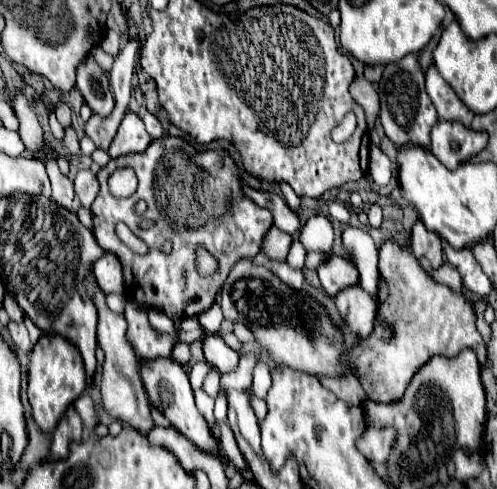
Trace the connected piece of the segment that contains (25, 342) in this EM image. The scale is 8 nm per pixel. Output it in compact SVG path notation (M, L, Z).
M9 323L9 333L11 333L11 339L15 343L17 349L29 353L33 349L31 341L29 341L29 335L27 335L27 329L23 323Z

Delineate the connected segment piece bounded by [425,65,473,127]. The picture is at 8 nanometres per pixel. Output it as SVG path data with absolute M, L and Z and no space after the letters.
M431 65L425 71L427 77L427 95L431 97L439 119L443 121L459 121L467 127L471 127L471 119L473 119L473 111L469 111L469 107L465 107L465 103L455 95L453 89L449 89L449 85L443 81L443 77L437 73L437 69Z

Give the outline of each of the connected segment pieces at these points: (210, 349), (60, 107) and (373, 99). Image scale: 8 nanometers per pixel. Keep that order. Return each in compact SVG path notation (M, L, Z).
M213 335L203 337L203 355L205 355L205 361L221 374L228 372L239 361L237 352Z
M59 101L59 103L57 103L55 115L57 115L57 121L59 121L65 129L67 129L67 127L71 127L71 109L69 109L63 101Z
M357 77L353 81L353 85L351 85L351 95L363 107L365 119L367 119L367 127L371 131L373 125L375 125L375 119L379 115L379 97L377 97L377 91L371 87L371 83L365 77Z

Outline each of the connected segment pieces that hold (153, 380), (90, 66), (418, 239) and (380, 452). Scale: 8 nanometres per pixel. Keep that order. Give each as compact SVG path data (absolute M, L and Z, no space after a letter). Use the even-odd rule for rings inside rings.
M153 359L153 361L141 361L141 381L145 385L145 391L151 399L151 403L163 411L167 415L167 419L171 421L171 425L175 429L179 429L187 439L191 439L199 449L203 451L209 451L209 453L219 453L219 447L217 447L217 441L213 439L209 427L207 427L207 421L201 417L201 413L197 411L195 407L195 399L193 399L193 391L191 391L191 385L189 385L189 379L187 379L187 373L185 369L175 363L173 359Z
M87 57L79 65L77 87L95 115L107 117L113 111L115 101L113 101L113 95L109 91L107 73L93 61L93 57Z
M415 221L415 225L411 227L411 249L415 255L427 257L433 269L441 267L441 237L433 231L427 231L423 221Z
M367 425L363 435L357 439L357 449L371 461L387 463L389 447L393 445L393 441L395 441L395 431L391 427L375 429Z

